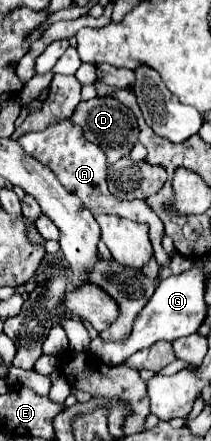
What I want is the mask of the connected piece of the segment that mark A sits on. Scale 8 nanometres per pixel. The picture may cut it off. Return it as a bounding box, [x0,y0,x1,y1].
[19,119,169,265]

